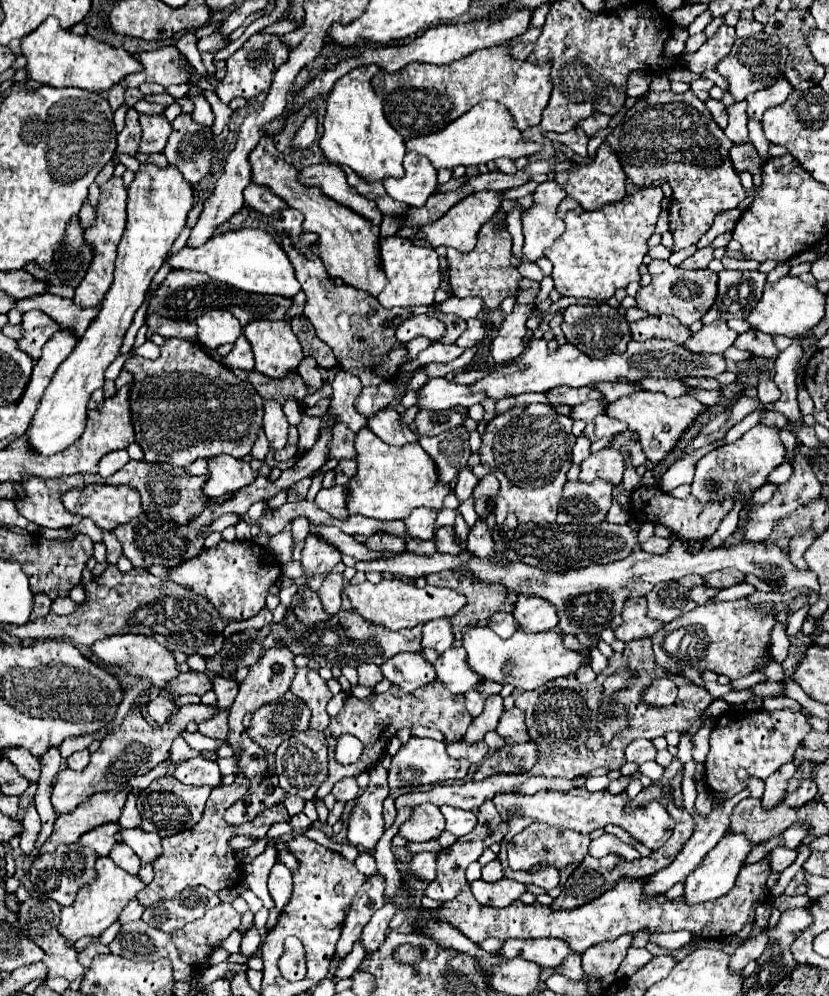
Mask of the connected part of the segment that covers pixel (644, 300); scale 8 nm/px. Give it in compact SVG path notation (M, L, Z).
M652 260L648 264L648 272L652 276L652 282L638 290L636 304L640 310L648 312L650 316L670 314L670 316L676 316L684 326L690 326L692 322L700 320L708 312L708 308L712 306L712 302L716 298L718 276L714 272L710 272L708 268L684 270L680 266L672 266L668 260Z

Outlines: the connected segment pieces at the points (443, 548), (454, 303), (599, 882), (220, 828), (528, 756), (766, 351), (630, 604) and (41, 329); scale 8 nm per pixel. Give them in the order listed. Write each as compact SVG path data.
M442 526L436 530L434 534L434 542L436 542L436 552L448 552L448 554L458 554L460 546L454 544L454 528L452 526Z
M450 296L448 300L444 300L444 302L440 302L440 304L432 304L438 312L444 312L444 314L448 314L448 312L452 312L452 314L456 314L456 316L460 316L460 318L464 318L464 320L468 320L468 318L476 318L478 314L480 314L480 310L482 310L482 300L480 298L456 298L456 296Z
M674 758L672 764L666 768L662 780L652 782L652 784L650 784L648 788L644 788L634 800L630 800L630 806L626 806L626 810L634 810L634 806L642 806L642 802L652 802L652 800L662 802L662 804L666 806L668 814L670 814L670 816L674 818L674 822L676 822L674 832L672 832L672 836L668 838L668 842L666 842L660 850L652 852L652 856L648 856L648 858L638 858L638 860L624 860L624 858L618 856L618 854L608 854L608 856L604 856L604 858L592 858L592 856L588 854L588 856L580 862L580 866L570 874L570 878L566 880L566 884L564 884L562 890L560 890L558 898L552 902L552 908L554 908L554 910L560 910L560 908L564 908L564 910L578 908L578 906L582 906L582 904L598 898L600 894L608 892L610 888L614 888L618 880L622 880L622 878L640 880L640 878L652 876L654 872L666 868L666 866L676 858L678 850L682 850L682 846L688 842L688 838L692 836L692 830L694 830L694 818L692 818L692 814L690 814L686 808L676 806L676 802L674 802L674 790L672 790L672 786L670 786L670 780L672 780L676 774L680 774L680 772L682 772L682 764L678 762L678 758Z
M242 774L236 776L238 786L218 786L212 790L208 802L206 802L206 810L202 820L190 828L184 830L180 834L174 834L170 838L162 838L162 854L154 860L154 880L136 894L138 902L148 908L154 902L164 902L170 900L172 896L176 896L178 892L182 892L188 886L198 886L204 884L208 886L212 892L218 892L222 888L232 888L232 862L234 860L234 850L228 846L228 840L236 834L246 834L246 836L254 836L254 838L264 838L268 828L274 822L282 822L286 820L286 808L282 804L268 808L262 812L262 816L258 816L254 822L248 822L244 826L230 826L224 820L224 812L226 808L236 802L244 792L246 792L246 780Z
M532 742L506 744L478 766L478 770L472 774L472 780L484 780L490 776L490 772L522 772L526 766L530 770L536 764L536 754L538 748Z
M748 330L748 332L738 334L738 338L734 342L734 348L748 350L758 358L776 358L778 356L778 350L772 342L772 336L764 334L764 332L758 332L758 330Z
M642 596L628 598L622 608L622 624L614 628L614 634L622 642L630 642L634 638L646 638L654 634L662 626L660 620L646 618L646 600Z
M32 310L32 312L26 312L22 316L22 338L16 340L18 342L18 348L26 354L30 354L32 360L38 360L40 358L40 350L42 346L46 344L46 340L50 340L58 330L58 322L54 322L50 316L38 312L38 310Z

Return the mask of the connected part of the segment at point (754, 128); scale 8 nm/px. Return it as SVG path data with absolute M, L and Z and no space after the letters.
M749 119L748 121L748 132L749 137L754 144L755 148L758 150L758 153L763 158L766 158L766 161L769 159L769 145L770 142L764 135L762 125L760 121Z

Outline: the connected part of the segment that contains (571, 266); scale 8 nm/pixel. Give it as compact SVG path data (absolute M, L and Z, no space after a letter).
M648 186L594 212L568 212L564 216L564 234L546 250L546 258L554 266L554 288L560 296L592 298L602 302L612 298L616 288L626 288L630 282L638 282L638 268L648 252L646 240L654 234L654 224L660 214L660 200L662 188Z

